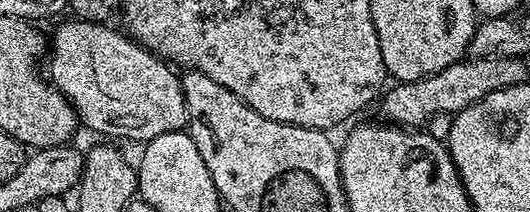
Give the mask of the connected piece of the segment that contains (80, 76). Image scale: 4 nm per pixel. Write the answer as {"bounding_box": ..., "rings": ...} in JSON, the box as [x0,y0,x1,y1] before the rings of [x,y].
{"bounding_box":[50,20,188,144],"rings":[[[71,20],[72,22],[64,22],[56,30],[56,35],[50,38],[50,54],[52,50],[52,78],[51,85],[55,86],[61,94],[67,98],[69,104],[76,110],[77,119],[81,123],[84,122],[96,134],[105,134],[105,139],[116,140],[112,138],[129,138],[132,142],[140,142],[146,144],[150,140],[154,140],[158,136],[162,136],[166,132],[174,132],[175,130],[184,130],[188,124],[188,113],[186,112],[186,100],[182,92],[182,84],[180,83],[181,75],[165,59],[155,55],[139,42],[133,40],[127,33],[119,34],[116,30],[111,30],[111,25],[97,24],[95,22],[85,22],[83,20]]]}

